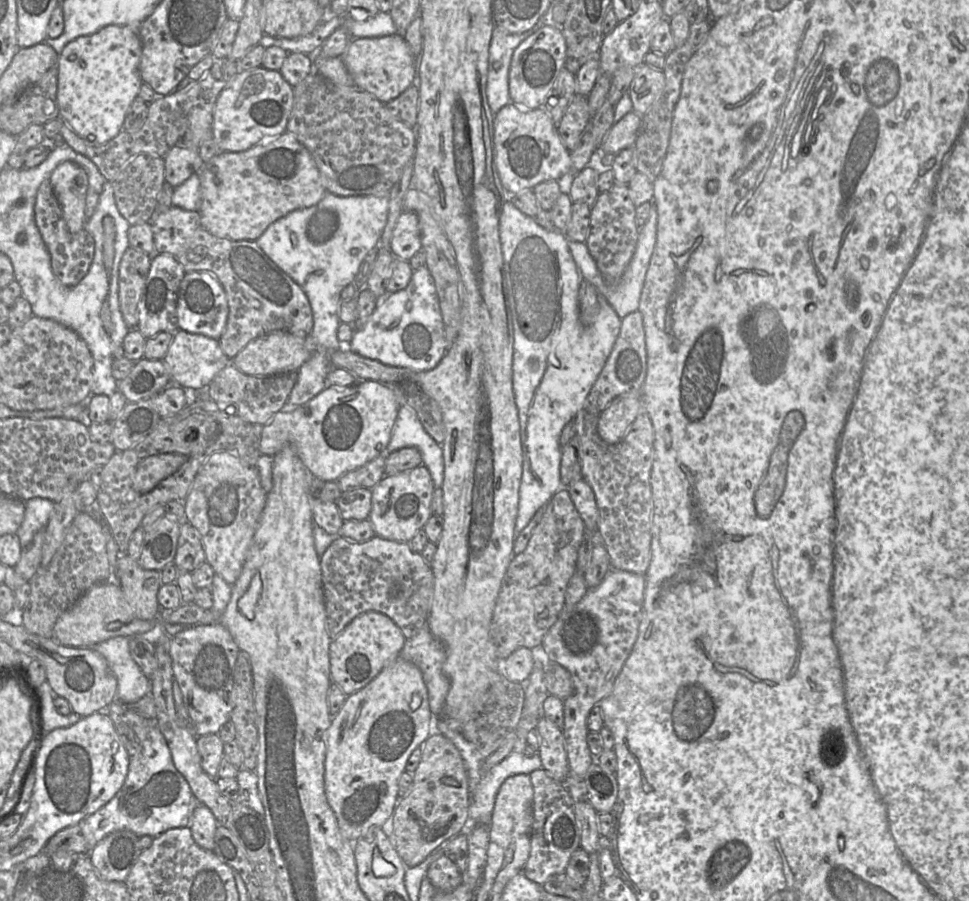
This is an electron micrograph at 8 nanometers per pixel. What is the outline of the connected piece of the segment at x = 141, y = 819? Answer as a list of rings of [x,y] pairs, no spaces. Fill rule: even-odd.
[[[157,725],[150,730],[142,751],[130,756],[128,773],[120,790],[78,825],[90,854],[99,841],[117,830],[130,830],[138,837],[148,835],[155,838],[171,828],[189,827],[191,814],[197,805],[188,782],[175,767],[170,749]]]

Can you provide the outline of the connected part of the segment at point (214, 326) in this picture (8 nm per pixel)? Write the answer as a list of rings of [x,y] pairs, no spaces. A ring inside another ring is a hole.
[[[207,271],[185,273],[177,300],[177,321],[180,330],[219,340],[225,329],[228,313],[226,293],[214,275]]]

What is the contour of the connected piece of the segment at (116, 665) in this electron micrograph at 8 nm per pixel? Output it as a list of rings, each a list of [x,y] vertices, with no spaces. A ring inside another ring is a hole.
[[[114,637],[91,647],[108,662],[117,679],[117,698],[125,704],[136,702],[151,693],[151,681],[130,655],[129,639]]]

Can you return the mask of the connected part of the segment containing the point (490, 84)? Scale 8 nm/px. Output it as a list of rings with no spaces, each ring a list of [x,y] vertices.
[[[551,8],[530,30],[523,33],[512,34],[503,27],[495,25],[489,47],[486,85],[487,101],[494,115],[511,101],[509,69],[514,51],[525,39],[544,25],[557,26],[552,18]]]

